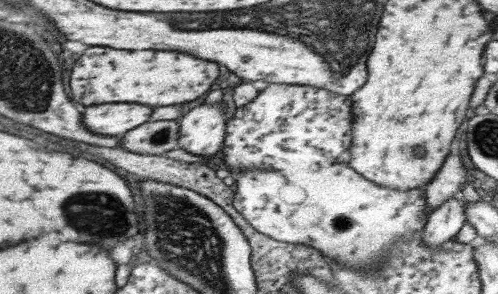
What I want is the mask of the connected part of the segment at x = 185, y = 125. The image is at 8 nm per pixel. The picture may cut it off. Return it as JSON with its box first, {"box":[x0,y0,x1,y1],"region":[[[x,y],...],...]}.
{"box":[178,105,226,157],"region":[[[200,105],[178,119],[178,149],[196,157],[214,157],[220,153],[226,135],[224,105]]]}

